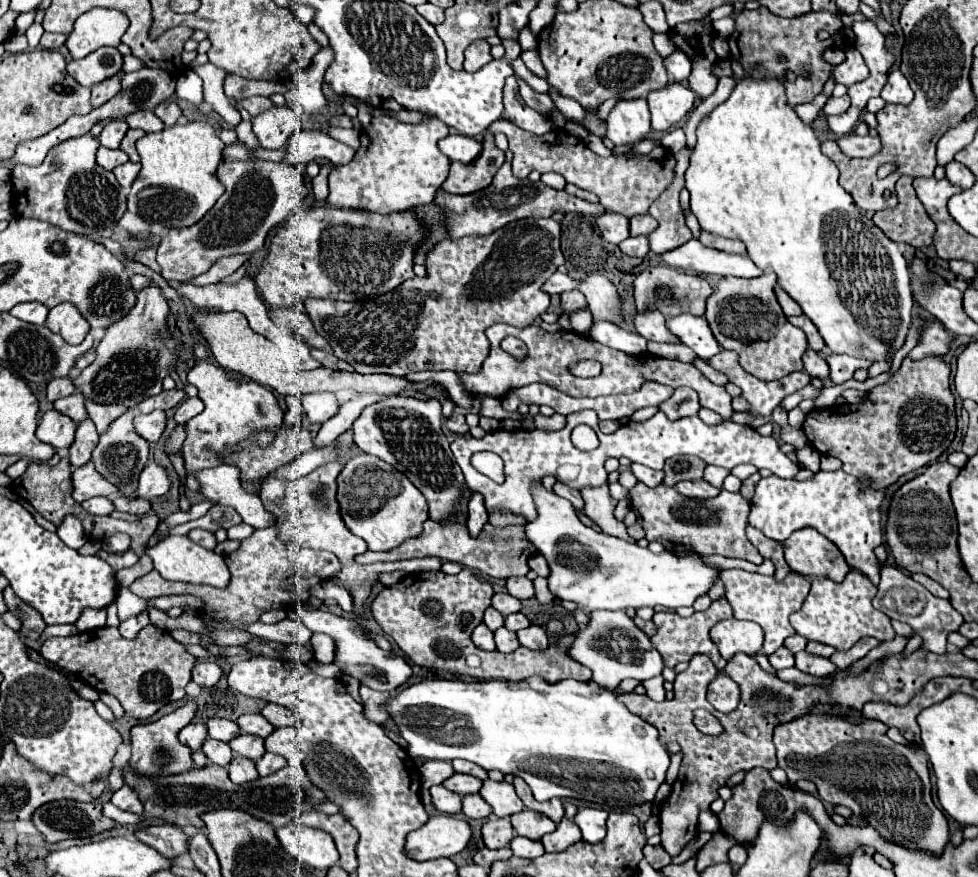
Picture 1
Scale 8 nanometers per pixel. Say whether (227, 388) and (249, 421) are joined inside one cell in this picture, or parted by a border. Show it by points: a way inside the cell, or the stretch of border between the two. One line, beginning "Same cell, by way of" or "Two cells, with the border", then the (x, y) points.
Same cell, by way of (235, 407)

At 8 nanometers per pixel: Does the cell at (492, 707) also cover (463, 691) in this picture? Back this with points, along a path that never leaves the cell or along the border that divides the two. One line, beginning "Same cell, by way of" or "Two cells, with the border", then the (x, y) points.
Same cell, by way of (476, 698)

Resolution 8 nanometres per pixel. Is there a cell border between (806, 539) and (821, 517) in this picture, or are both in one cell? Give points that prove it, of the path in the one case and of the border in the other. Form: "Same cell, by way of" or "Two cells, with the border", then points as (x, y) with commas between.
Two cells, with the border (785, 540), (797, 530), (808, 527), (815, 529), (819, 534), (822, 534), (827, 540), (830, 540), (837, 546), (852, 569)

